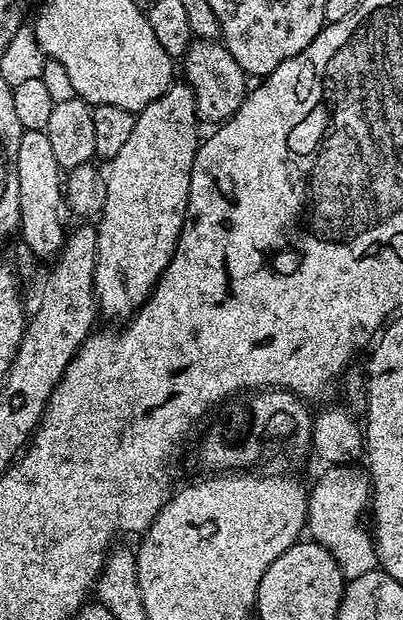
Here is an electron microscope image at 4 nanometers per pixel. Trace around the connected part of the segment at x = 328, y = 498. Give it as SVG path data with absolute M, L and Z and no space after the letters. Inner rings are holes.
M359 464L330 465L324 474L311 486L308 494L308 523L306 533L316 541L338 563L348 581L358 579L358 575L366 575L374 571L380 564L376 554L376 542L373 534L364 530L366 510L370 505L370 478Z

